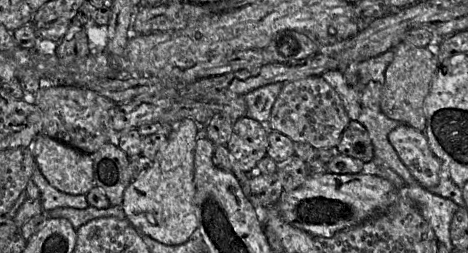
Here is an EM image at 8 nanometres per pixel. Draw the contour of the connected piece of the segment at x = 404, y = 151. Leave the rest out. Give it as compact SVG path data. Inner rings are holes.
M401 124L388 134L388 140L422 187L430 189L438 185L441 161L431 151L424 132Z

